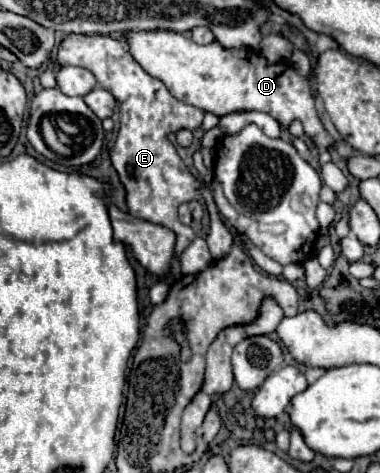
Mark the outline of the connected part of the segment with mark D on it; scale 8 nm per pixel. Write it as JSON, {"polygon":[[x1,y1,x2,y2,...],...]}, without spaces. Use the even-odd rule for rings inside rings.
{"polygon":[[150,30,150,32,128,32,126,40,130,44,130,52,136,58,136,62,154,78,162,80,170,94,178,98,180,102,186,102,190,106,200,108,202,112,212,112,216,116,224,116,228,112,242,112,242,110,258,110,266,112,276,122,280,122,282,128,288,128,292,120,300,120,304,124,306,136,312,140,316,148,332,148,334,138,326,132,320,114,316,110,316,98,312,92,312,86,306,76,300,76,298,70,288,64,288,62,276,62,270,64,266,58,260,54,254,54,252,50,232,50,220,46,220,42,210,42,210,44,196,44,188,36,170,32,170,30]]}

